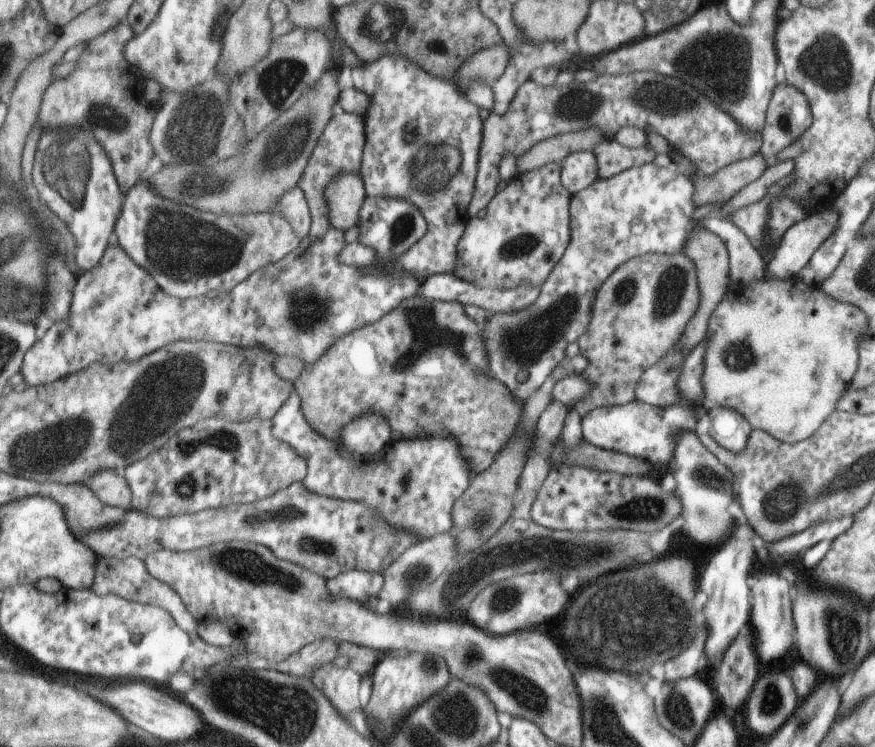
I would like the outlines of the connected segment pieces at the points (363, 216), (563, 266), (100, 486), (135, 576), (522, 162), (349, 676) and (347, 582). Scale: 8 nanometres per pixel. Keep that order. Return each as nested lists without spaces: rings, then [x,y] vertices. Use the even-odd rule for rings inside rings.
[[[366,196],[363,208],[359,212],[357,226],[360,228],[357,243],[372,248],[376,252],[376,260],[378,260],[376,268],[360,268],[360,270],[364,270],[366,274],[372,274],[372,276],[390,276],[390,278],[412,276],[412,278],[416,278],[412,272],[406,272],[404,268],[400,268],[400,264],[396,264],[396,258],[404,256],[427,234],[427,219],[423,212],[420,212],[420,208],[416,208],[414,204],[410,204],[402,198]]]
[[[672,162],[671,165],[666,166],[666,168],[658,168],[653,163],[645,164],[644,166],[639,166],[636,168],[631,168],[628,171],[621,172],[619,175],[612,175],[607,179],[596,180],[595,183],[587,186],[583,191],[577,192],[576,194],[571,195],[572,199],[572,248],[568,248],[568,252],[564,251],[564,260],[560,260],[560,268],[556,268],[556,272],[552,272],[552,280],[547,280],[541,288],[542,291],[539,295],[539,298],[536,299],[536,302],[520,312],[504,312],[504,314],[492,314],[490,318],[484,322],[483,325],[480,325],[483,328],[484,332],[484,341],[487,342],[487,348],[489,349],[489,361],[491,362],[488,367],[488,372],[492,374],[494,380],[498,380],[500,384],[504,384],[512,396],[516,396],[516,400],[522,400],[525,402],[527,399],[530,399],[534,395],[538,388],[542,386],[543,382],[546,382],[546,378],[550,376],[552,370],[564,360],[567,356],[566,350],[568,344],[576,343],[578,338],[584,334],[584,330],[588,328],[590,324],[590,318],[592,318],[592,306],[596,300],[597,292],[599,288],[606,282],[606,279],[616,270],[616,268],[622,266],[628,260],[632,258],[640,258],[640,256],[648,256],[655,254],[665,254],[665,255],[674,255],[682,253],[686,247],[687,241],[690,239],[691,232],[694,231],[699,226],[706,226],[706,229],[712,234],[715,234],[722,240],[726,250],[729,254],[729,266],[730,266],[730,277],[733,286],[739,285],[753,285],[756,280],[762,280],[765,277],[766,262],[762,258],[762,254],[756,250],[755,246],[752,246],[752,242],[748,240],[748,236],[739,230],[739,228],[729,219],[715,219],[712,217],[705,218],[704,220],[696,220],[692,218],[694,216],[694,210],[696,210],[695,203],[695,185],[692,184],[692,181],[684,176],[678,169],[677,166]]]
[[[102,470],[88,482],[88,485],[97,492],[104,504],[126,510],[132,509],[134,493],[125,472]]]
[[[100,557],[99,571],[96,575],[95,591],[101,595],[115,595],[132,599],[146,605],[158,605],[168,609],[176,622],[187,632],[196,634],[201,621],[188,608],[183,596],[175,588],[156,578],[143,558],[117,559]]]
[[[598,128],[555,134],[534,144],[530,150],[515,158],[517,174],[534,171],[550,163],[561,163],[570,153],[592,151],[605,140],[604,132]]]
[[[334,664],[322,666],[313,676],[316,686],[326,693],[332,704],[340,709],[346,720],[351,720],[356,710],[362,709],[360,703],[360,679],[356,670],[348,666],[338,668]]]
[[[351,570],[331,580],[331,589],[334,596],[347,596],[368,606],[370,596],[378,596],[382,588],[383,574],[365,570]]]

